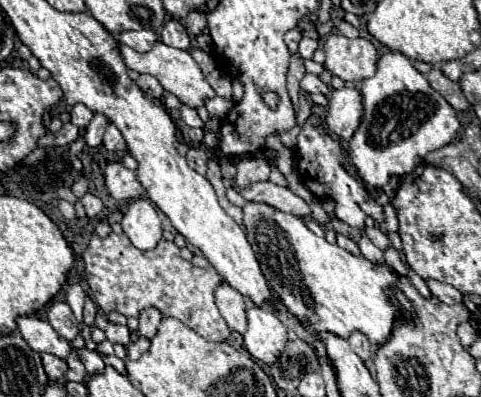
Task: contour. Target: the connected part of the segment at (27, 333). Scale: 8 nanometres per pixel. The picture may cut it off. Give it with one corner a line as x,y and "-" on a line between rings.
26,315
26,317
18,317
16,323
20,335
34,351
38,353
46,351
60,359
66,359
70,355
70,343
62,339
46,319
40,319
38,315

